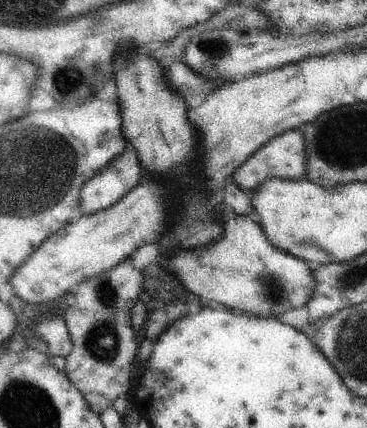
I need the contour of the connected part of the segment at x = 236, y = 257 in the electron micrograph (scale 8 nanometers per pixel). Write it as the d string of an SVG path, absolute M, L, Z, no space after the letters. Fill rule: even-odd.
M221 212L219 223L223 227L223 239L215 245L209 245L207 249L195 249L195 251L181 251L175 253L175 257L169 259L171 267L181 277L183 286L187 291L193 293L203 303L221 303L229 309L239 309L253 315L267 315L267 317L279 317L287 311L293 311L303 307L311 299L311 293L315 289L315 277L313 277L313 266L308 261L303 261L289 253L283 253L271 245L268 237L265 237L259 222L250 216L225 214Z

